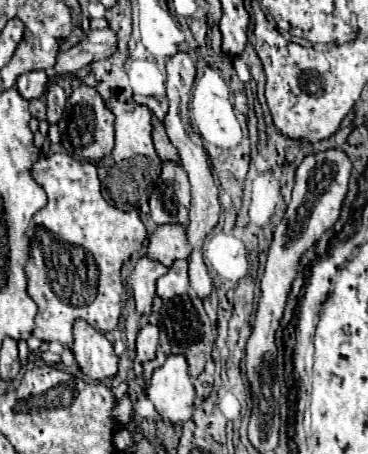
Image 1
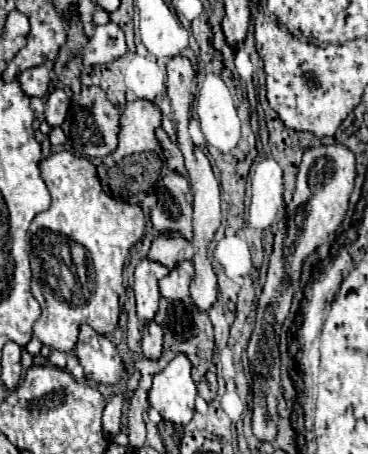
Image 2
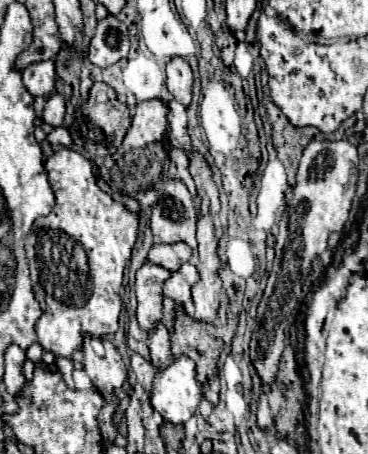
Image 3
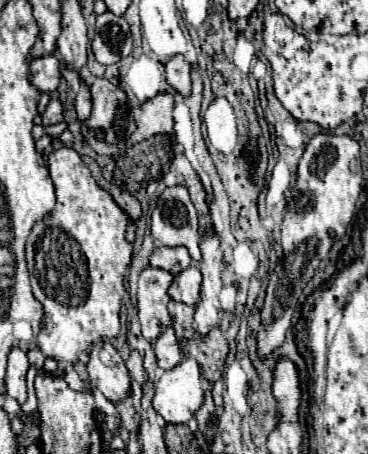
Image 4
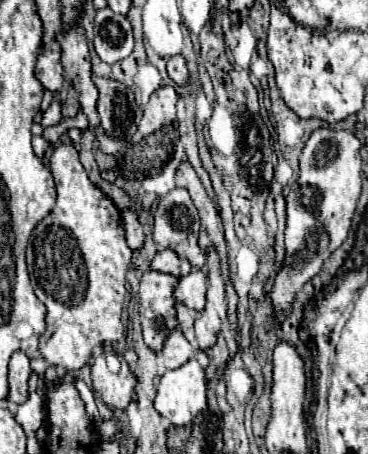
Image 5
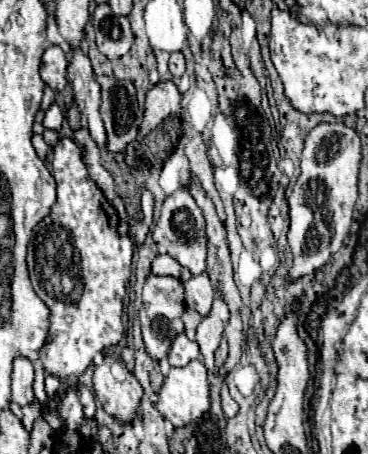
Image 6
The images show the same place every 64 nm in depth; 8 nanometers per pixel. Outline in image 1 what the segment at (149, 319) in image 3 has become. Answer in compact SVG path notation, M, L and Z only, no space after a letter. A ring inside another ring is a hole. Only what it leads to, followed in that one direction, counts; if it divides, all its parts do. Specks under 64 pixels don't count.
M142 256L132 270L132 290L136 298L136 310L142 316L150 316L152 300L156 298L156 280L164 276L168 268L160 262Z

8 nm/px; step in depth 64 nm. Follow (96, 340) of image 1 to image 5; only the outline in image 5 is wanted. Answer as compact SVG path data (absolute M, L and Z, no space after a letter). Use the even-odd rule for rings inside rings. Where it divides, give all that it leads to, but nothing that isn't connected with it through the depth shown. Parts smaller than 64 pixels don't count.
M94 352L94 364L92 364L92 390L96 396L102 398L106 406L112 406L120 412L128 408L128 404L134 400L134 386L136 386L136 376L128 370L125 360L115 353L115 357L121 363L118 374L112 374L106 366L104 354Z

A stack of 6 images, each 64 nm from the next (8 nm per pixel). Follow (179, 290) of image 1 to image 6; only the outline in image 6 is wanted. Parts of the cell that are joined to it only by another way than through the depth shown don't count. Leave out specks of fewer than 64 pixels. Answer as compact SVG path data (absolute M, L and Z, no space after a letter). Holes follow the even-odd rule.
M208 274L192 276L188 282L184 282L186 288L186 306L196 310L202 316L208 316L212 302L214 302L214 286L210 284Z

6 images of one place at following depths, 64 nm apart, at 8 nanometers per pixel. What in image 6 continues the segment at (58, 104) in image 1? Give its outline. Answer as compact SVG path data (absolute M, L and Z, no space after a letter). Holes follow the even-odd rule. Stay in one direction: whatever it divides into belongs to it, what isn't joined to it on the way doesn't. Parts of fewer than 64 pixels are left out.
M54 102L50 108L48 108L48 112L46 112L46 116L44 116L44 128L50 128L50 130L60 130L60 126L62 126L62 120L64 120L64 116L62 116L62 110L60 110L60 106Z

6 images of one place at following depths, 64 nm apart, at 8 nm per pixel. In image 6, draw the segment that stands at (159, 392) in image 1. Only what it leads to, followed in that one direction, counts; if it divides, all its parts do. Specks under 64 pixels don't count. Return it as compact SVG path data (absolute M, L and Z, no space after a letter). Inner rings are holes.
M192 360L182 368L170 368L158 394L158 410L174 426L196 422L210 410L208 376L200 360Z

